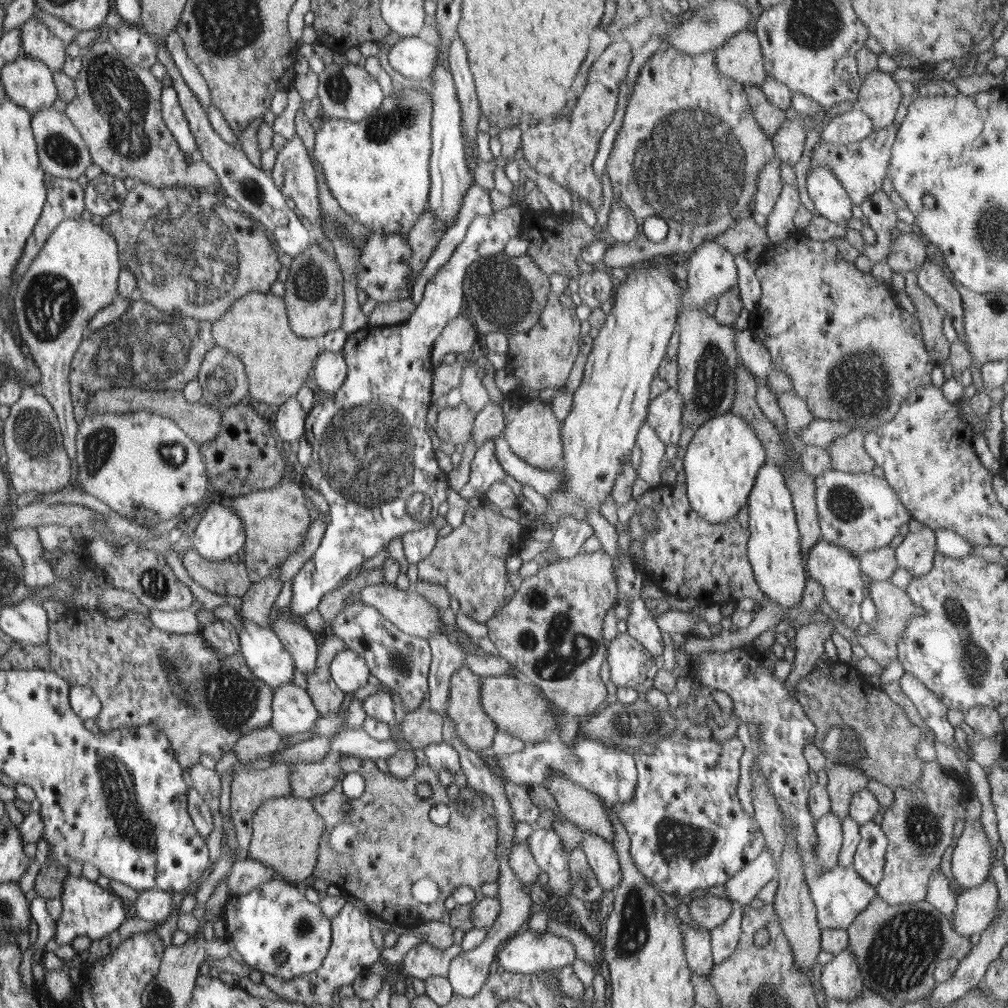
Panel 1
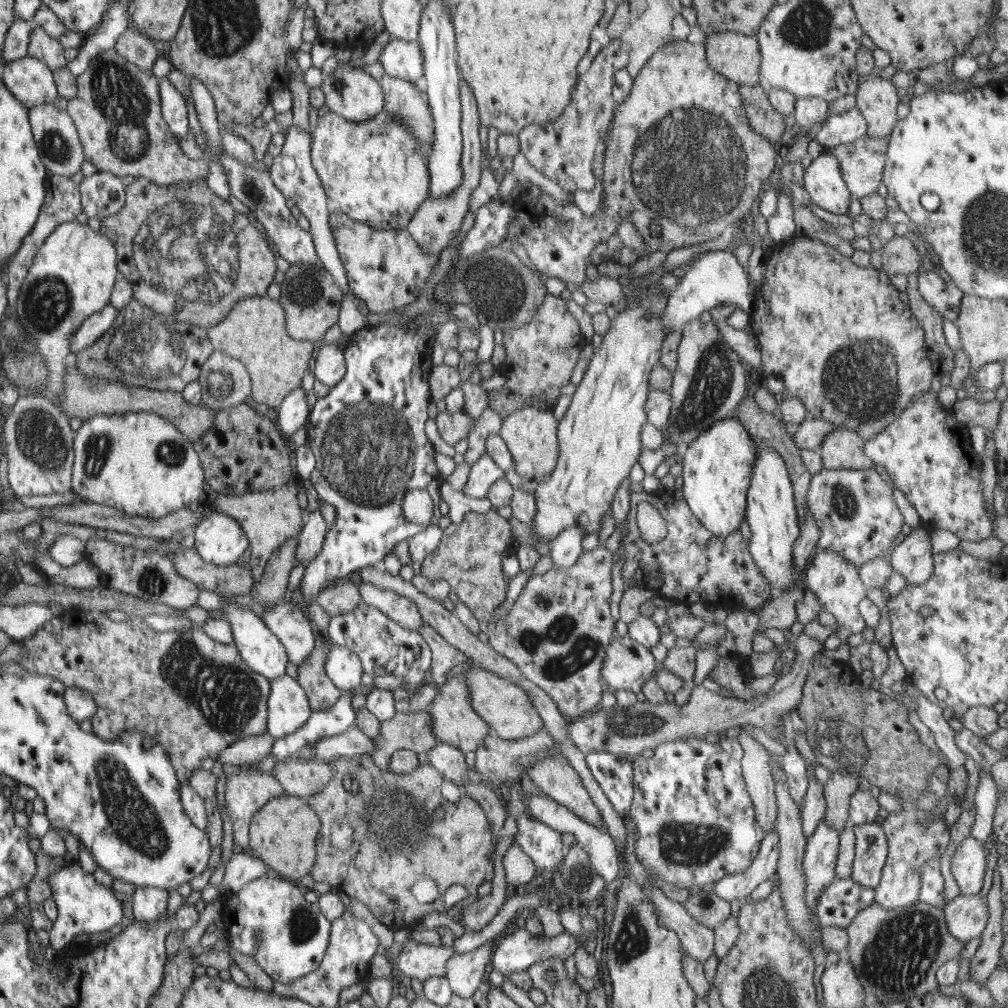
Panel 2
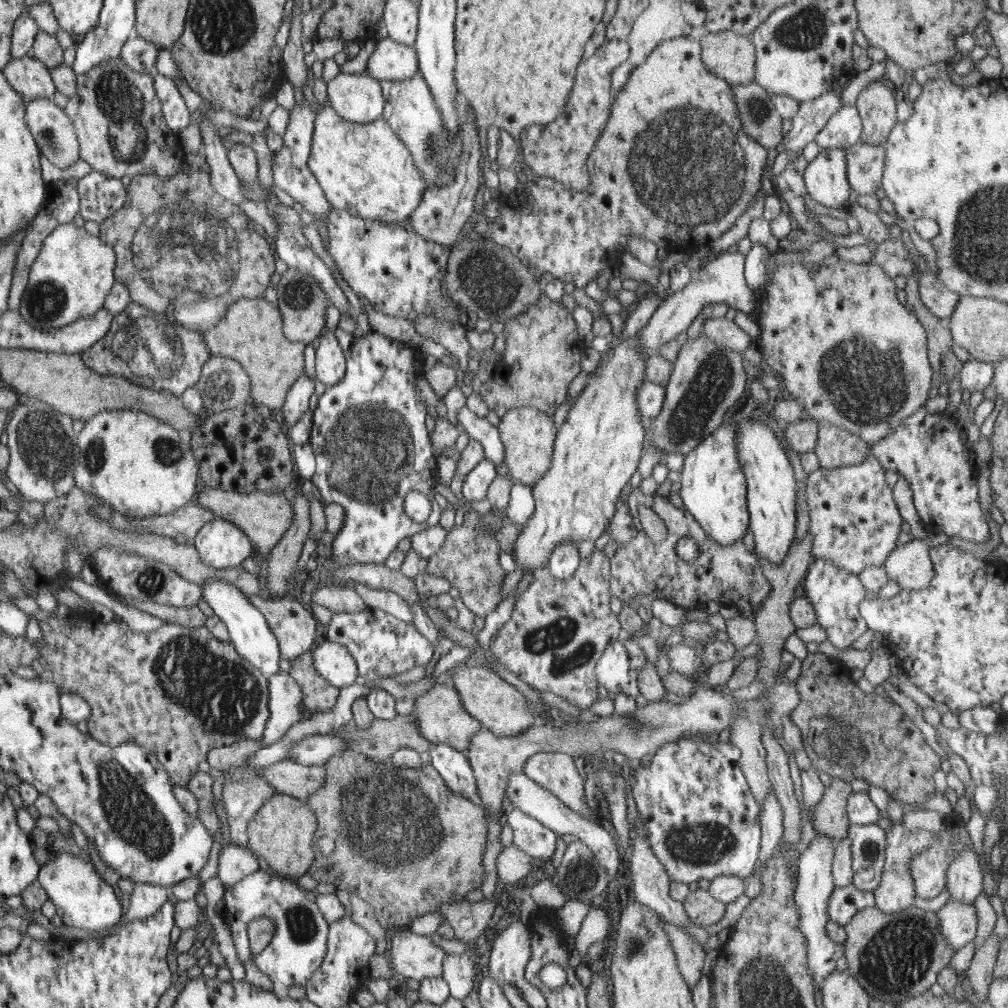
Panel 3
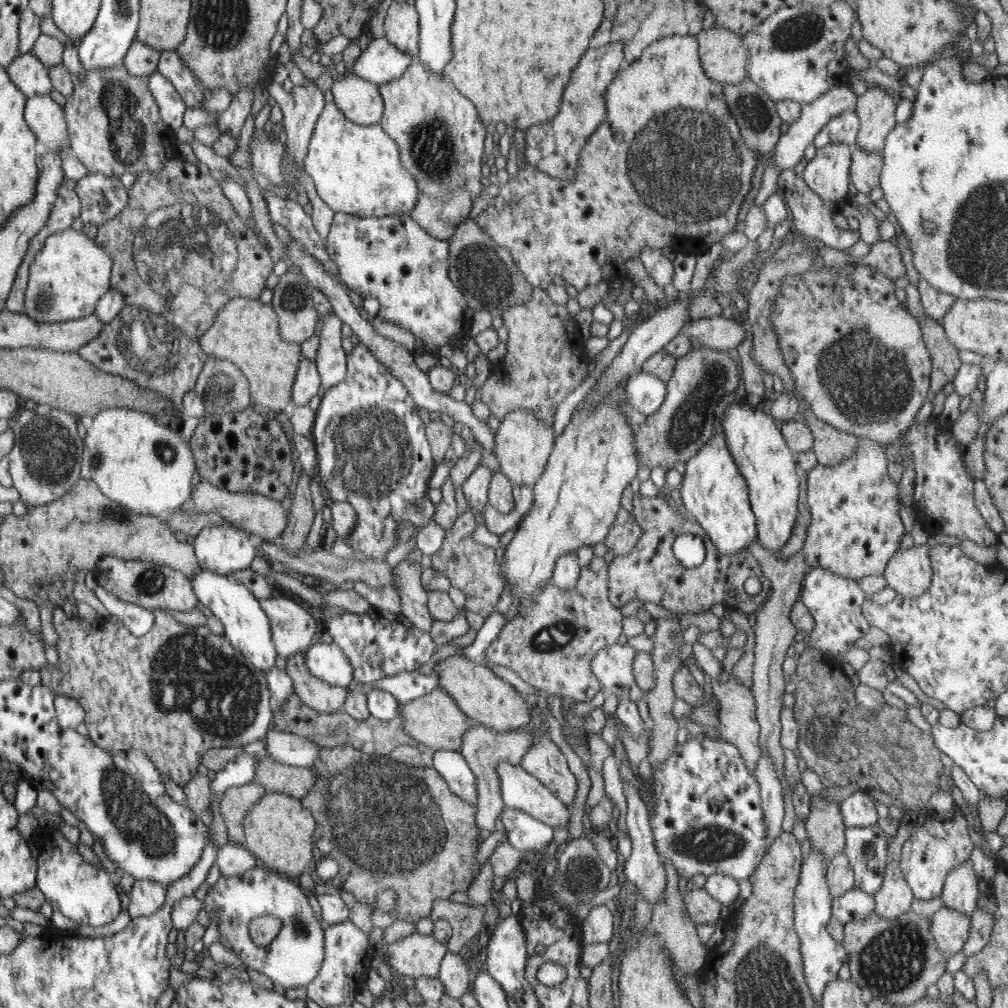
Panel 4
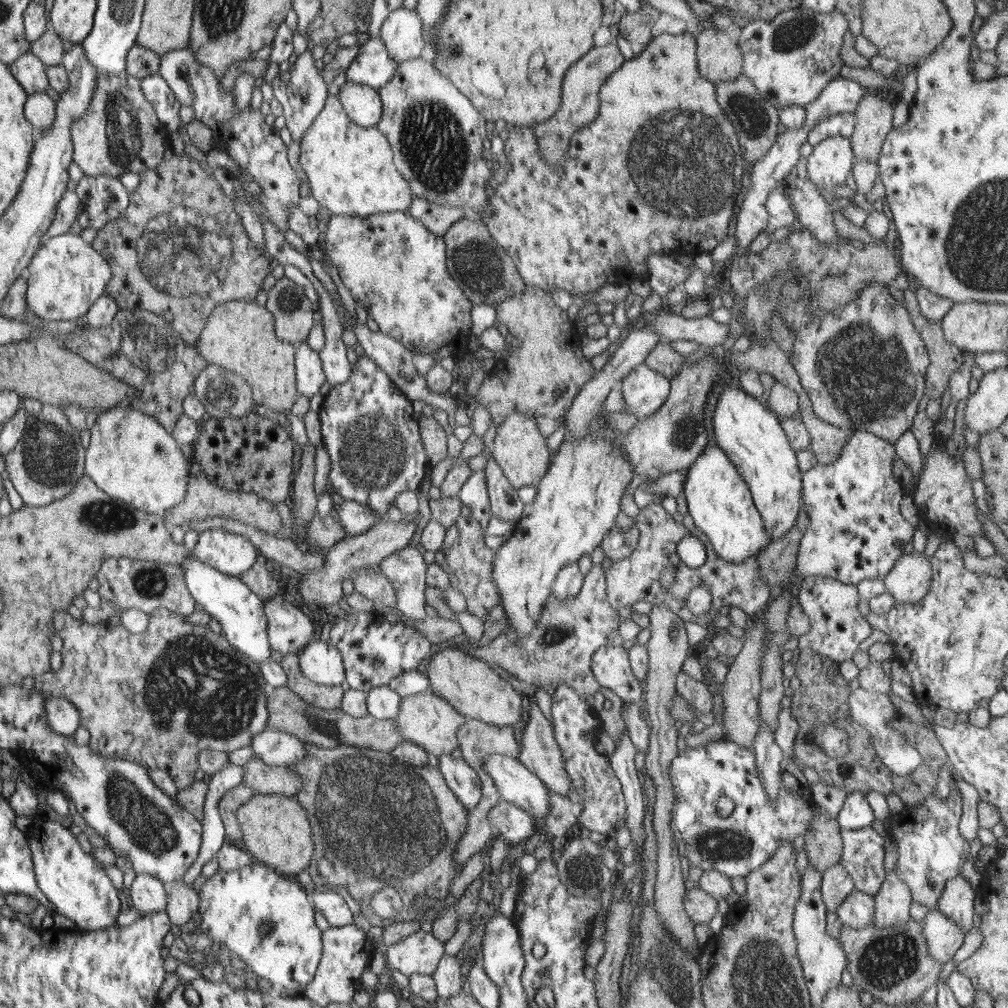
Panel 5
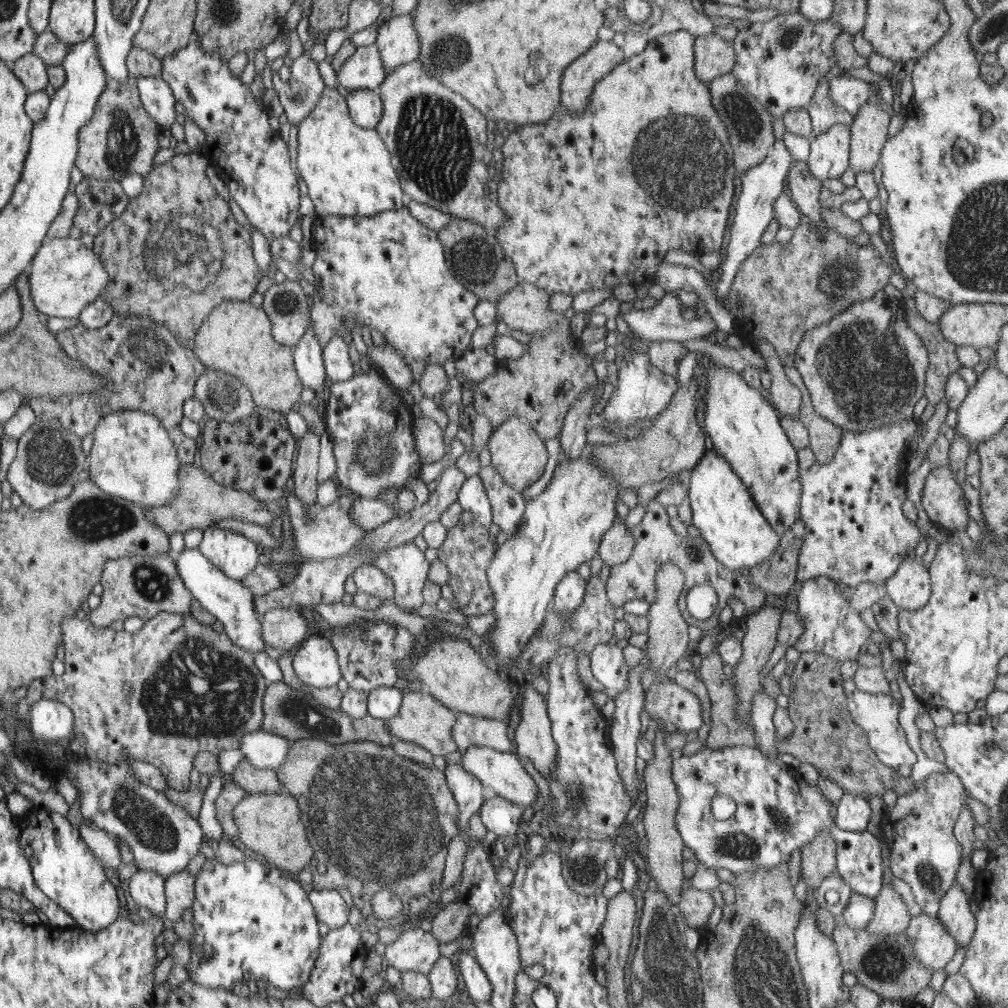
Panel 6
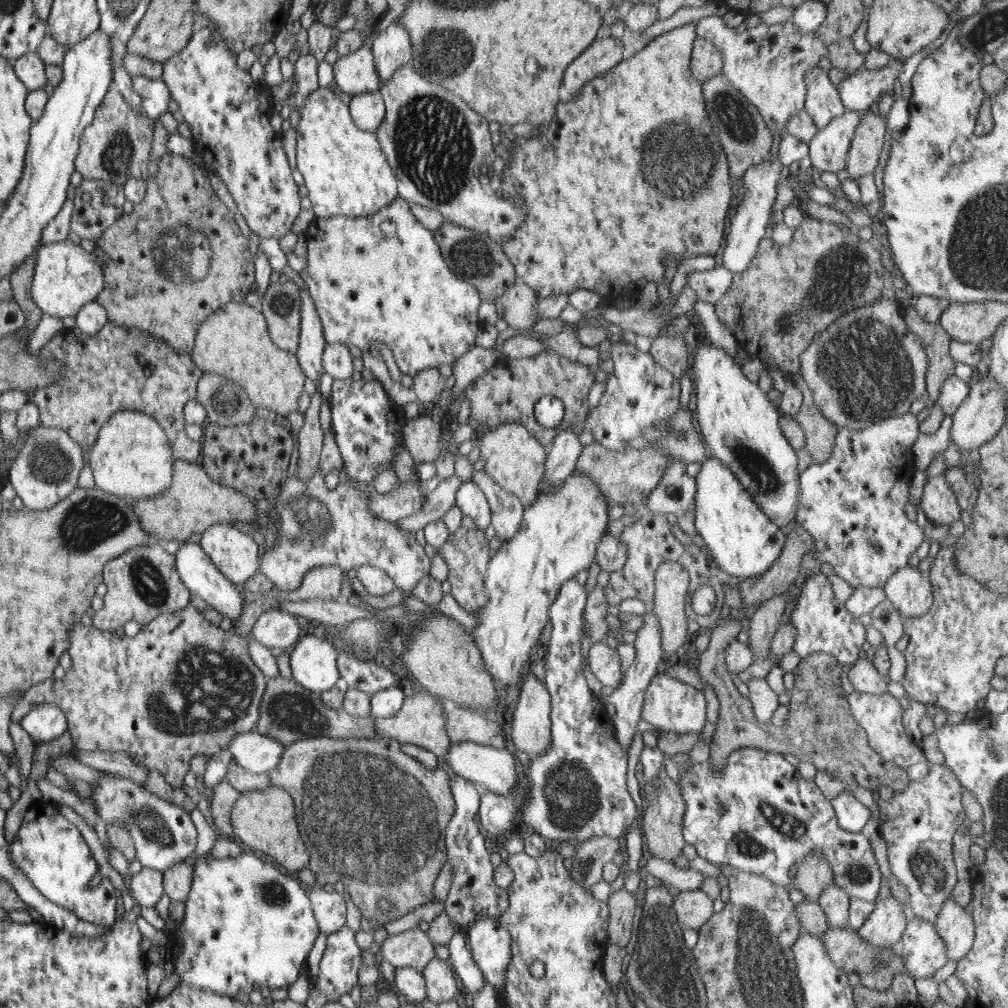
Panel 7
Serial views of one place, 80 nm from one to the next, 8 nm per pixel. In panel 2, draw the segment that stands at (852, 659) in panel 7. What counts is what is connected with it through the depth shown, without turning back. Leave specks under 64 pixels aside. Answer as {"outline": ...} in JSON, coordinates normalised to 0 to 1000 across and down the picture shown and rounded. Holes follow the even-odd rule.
{"outline":[[[811,545],[798,566],[796,576],[810,590],[814,605],[823,607],[829,613],[829,622],[825,622],[826,628],[817,638],[819,644],[829,645],[839,639],[845,629],[855,628],[858,618],[851,606],[851,599],[859,592],[861,583],[856,580],[851,563],[837,556],[832,550]]]}

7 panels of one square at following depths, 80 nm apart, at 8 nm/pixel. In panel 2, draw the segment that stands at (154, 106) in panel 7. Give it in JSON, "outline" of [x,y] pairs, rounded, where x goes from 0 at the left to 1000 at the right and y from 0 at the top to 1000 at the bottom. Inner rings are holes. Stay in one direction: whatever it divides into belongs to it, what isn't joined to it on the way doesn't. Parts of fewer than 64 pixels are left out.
{"outline":[[[167,76],[160,77],[160,98],[161,113],[164,113],[169,129],[184,138],[188,130],[186,103],[180,92],[167,80]]]}

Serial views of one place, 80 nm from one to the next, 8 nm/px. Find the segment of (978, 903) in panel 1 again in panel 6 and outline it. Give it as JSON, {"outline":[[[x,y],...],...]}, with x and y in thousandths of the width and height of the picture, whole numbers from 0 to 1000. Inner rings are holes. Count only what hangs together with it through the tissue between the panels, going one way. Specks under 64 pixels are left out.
{"outline":[[[914,906],[904,910],[898,926],[907,939],[907,948],[924,962],[936,961],[951,943],[948,932],[929,909]]]}

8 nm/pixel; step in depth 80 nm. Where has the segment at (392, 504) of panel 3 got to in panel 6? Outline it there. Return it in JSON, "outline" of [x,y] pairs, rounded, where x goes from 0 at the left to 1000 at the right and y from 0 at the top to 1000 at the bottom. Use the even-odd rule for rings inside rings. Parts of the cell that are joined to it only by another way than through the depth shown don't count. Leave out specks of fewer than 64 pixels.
{"outline":[[[367,362],[367,367],[365,370],[356,370],[355,372],[351,371],[349,375],[346,375],[344,378],[341,379],[332,379],[328,383],[328,390],[325,395],[325,399],[322,400],[322,428],[326,431],[328,438],[331,441],[331,452],[333,453],[334,458],[334,468],[330,475],[334,474],[335,478],[339,480],[339,482],[346,484],[349,488],[354,489],[355,493],[363,493],[363,494],[373,494],[377,493],[377,489],[380,488],[386,482],[397,482],[402,484],[402,480],[405,479],[405,474],[410,472],[417,472],[415,470],[415,464],[417,464],[417,450],[414,449],[413,443],[413,435],[407,433],[407,425],[395,425],[397,421],[395,421],[395,413],[397,413],[397,407],[399,407],[399,397],[397,397],[397,393],[393,393],[391,391],[391,387],[379,377],[379,373],[370,366],[370,362]]]}

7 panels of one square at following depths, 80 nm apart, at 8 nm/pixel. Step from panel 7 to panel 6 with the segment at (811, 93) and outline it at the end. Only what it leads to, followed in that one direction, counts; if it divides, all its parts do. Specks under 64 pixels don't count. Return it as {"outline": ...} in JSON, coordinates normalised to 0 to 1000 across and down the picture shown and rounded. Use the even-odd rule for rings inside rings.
{"outline":[[[819,73],[813,77],[806,99],[803,101],[801,110],[805,115],[807,125],[806,135],[812,135],[819,131],[829,122],[844,123],[847,114],[837,107],[828,104],[822,96],[822,80],[824,75]]]}

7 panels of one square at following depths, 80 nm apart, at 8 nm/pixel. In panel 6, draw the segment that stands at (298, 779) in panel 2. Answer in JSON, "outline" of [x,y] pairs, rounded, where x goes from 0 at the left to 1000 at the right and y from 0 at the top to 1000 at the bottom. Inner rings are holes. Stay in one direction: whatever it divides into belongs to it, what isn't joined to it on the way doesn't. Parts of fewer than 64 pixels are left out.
{"outline":[[[242,754],[234,760],[230,768],[230,775],[247,788],[250,787],[280,787],[283,784],[276,775],[274,764],[254,763]]]}

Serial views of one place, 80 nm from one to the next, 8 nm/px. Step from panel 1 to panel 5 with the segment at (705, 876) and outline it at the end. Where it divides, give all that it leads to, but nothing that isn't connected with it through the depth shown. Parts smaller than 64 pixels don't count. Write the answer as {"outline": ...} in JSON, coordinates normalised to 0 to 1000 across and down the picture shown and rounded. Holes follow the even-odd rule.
{"outline":[[[721,734],[704,736],[700,740],[682,742],[668,752],[665,776],[669,784],[669,799],[665,818],[676,849],[698,865],[714,865],[722,871],[740,870],[759,855],[781,833],[799,829],[813,800],[807,795],[804,783],[780,784],[775,775],[770,800],[764,800],[760,785],[752,772],[749,747]],[[710,786],[722,788],[728,796],[728,806],[720,812],[708,807]]]}

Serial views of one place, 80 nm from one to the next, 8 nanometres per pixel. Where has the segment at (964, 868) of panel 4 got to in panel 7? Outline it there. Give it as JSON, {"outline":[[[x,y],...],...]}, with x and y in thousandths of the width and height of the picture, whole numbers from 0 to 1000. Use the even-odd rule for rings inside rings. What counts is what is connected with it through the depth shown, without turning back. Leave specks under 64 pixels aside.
{"outline":[[[941,891],[927,916],[931,929],[937,934],[940,952],[950,954],[956,950],[967,930],[965,908]]]}

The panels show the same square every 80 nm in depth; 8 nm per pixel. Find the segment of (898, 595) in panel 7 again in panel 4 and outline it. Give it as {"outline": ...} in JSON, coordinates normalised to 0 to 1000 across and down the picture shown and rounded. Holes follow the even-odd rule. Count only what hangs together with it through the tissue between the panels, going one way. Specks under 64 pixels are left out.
{"outline":[[[906,542],[903,546],[891,546],[881,557],[876,567],[878,580],[895,592],[911,593],[924,580],[926,563],[922,542]]]}

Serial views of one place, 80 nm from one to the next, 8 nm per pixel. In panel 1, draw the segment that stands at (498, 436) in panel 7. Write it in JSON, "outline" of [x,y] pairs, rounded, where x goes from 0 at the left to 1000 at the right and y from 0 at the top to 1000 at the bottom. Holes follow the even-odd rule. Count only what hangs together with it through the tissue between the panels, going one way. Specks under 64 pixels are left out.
{"outline":[[[527,397],[512,408],[512,413],[501,421],[497,434],[504,438],[510,450],[522,460],[536,466],[551,466],[559,458],[557,421],[558,418],[552,415],[544,401]]]}

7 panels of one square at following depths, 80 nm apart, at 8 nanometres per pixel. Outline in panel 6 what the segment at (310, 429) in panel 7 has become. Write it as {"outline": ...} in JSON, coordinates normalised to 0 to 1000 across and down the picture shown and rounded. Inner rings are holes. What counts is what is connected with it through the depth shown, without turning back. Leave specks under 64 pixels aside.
{"outline":[[[306,427],[295,432],[295,438],[296,452],[294,452],[294,464],[289,475],[296,494],[304,503],[309,503],[313,498],[314,492],[317,434]]]}

